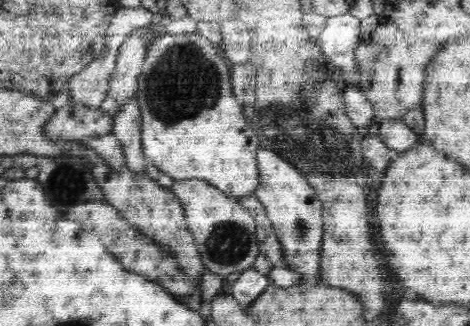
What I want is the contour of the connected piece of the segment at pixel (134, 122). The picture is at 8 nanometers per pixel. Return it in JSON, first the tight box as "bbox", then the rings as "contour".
{"bbox":[111,95,148,175],"contour":[[[134,95],[116,113],[111,133],[120,140],[125,157],[124,169],[136,175],[147,175],[148,163],[144,157],[141,144],[141,123],[141,111],[137,104],[136,95]]]}

